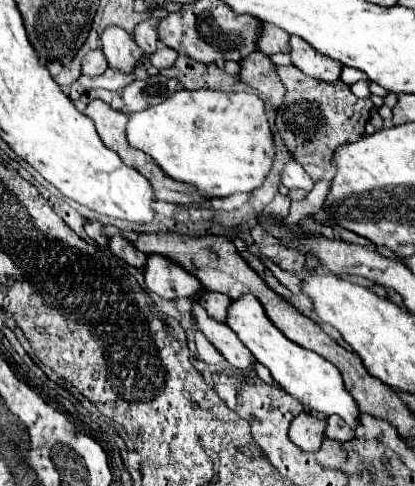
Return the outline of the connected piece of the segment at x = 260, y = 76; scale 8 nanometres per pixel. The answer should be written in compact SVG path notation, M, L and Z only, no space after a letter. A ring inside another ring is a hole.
M255 50L239 64L241 64L239 80L249 88L257 90L257 94L261 94L273 108L279 108L283 102L285 86L273 72L273 64L269 62L269 58L259 50Z

